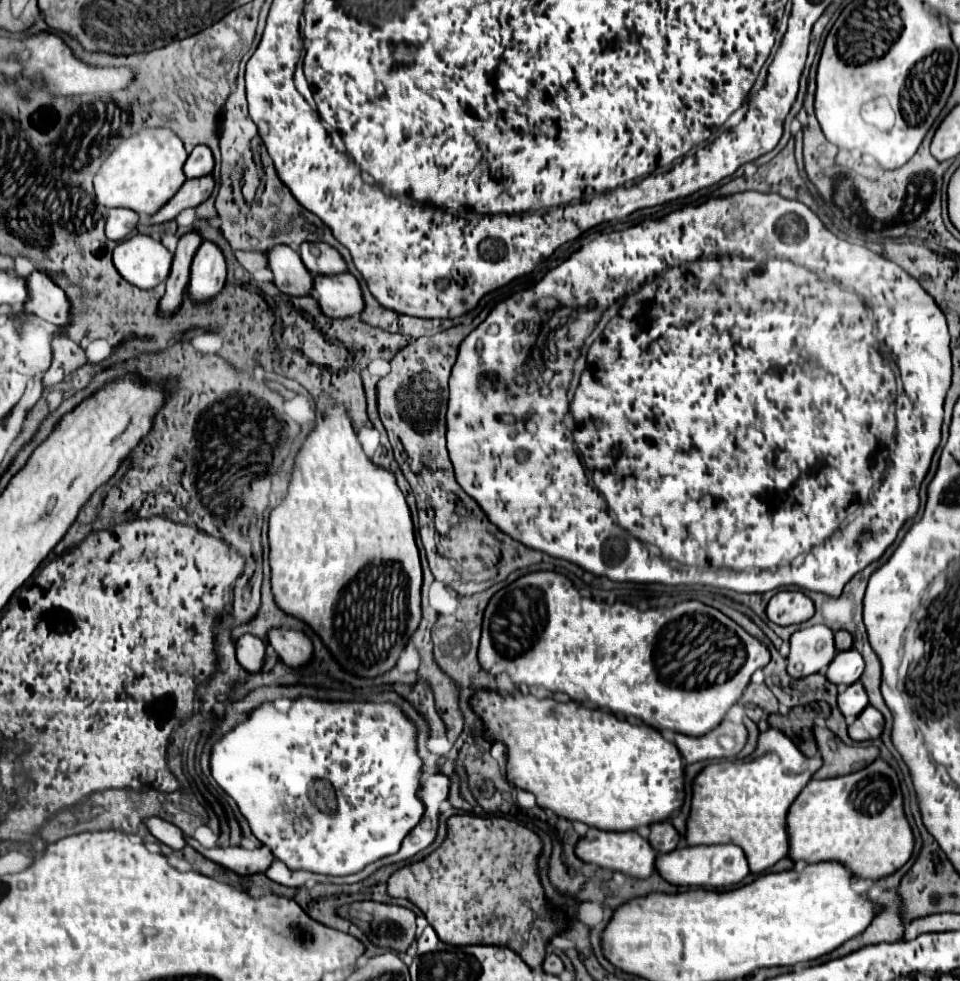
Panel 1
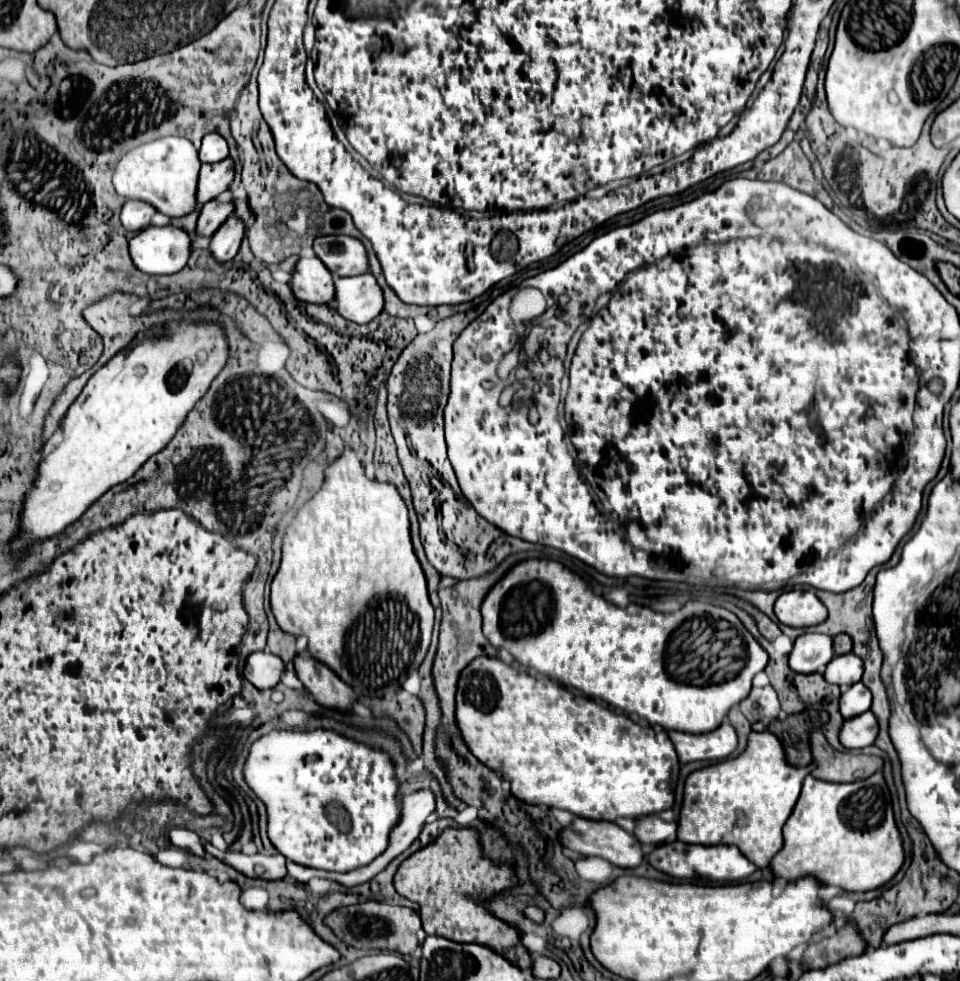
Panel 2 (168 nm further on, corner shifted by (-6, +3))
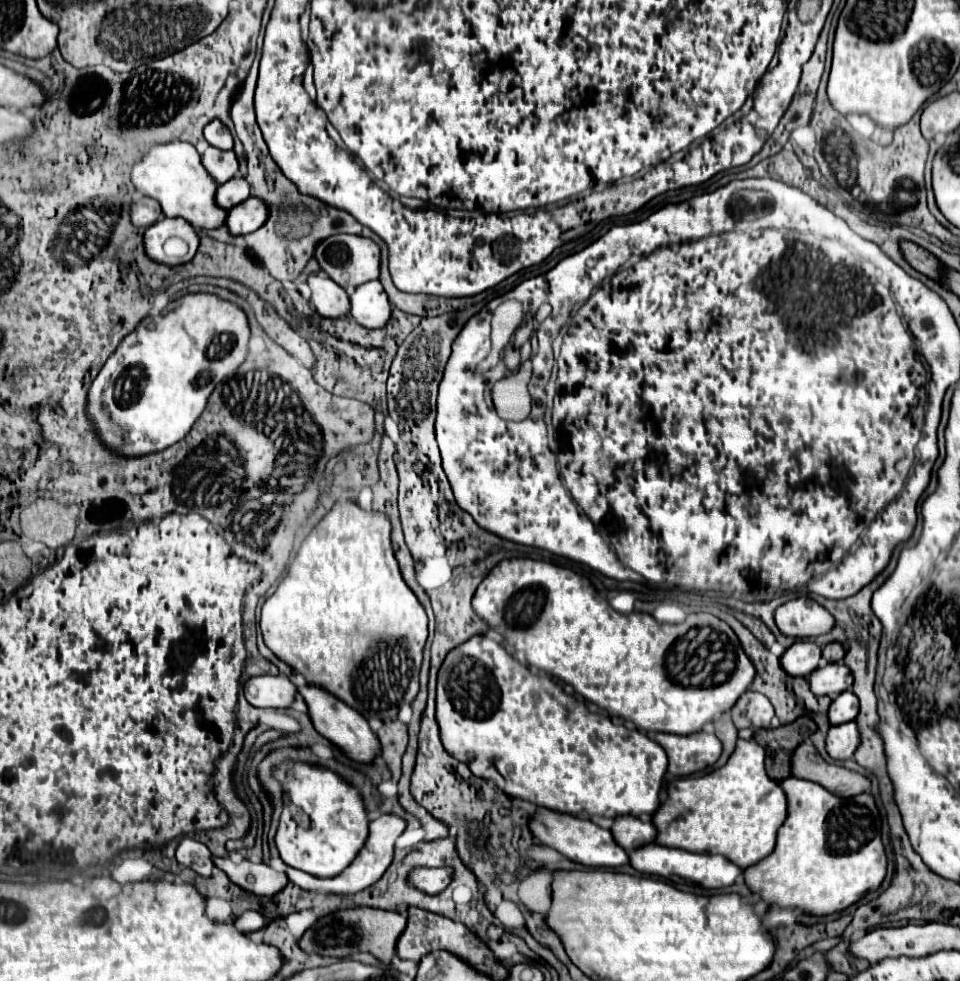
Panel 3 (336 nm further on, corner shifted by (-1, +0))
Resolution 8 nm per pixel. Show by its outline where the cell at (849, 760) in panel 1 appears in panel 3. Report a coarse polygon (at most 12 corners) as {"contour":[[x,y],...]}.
{"contour":[[805,739],[791,775],[819,783],[841,799],[861,795],[867,777],[823,761]]}

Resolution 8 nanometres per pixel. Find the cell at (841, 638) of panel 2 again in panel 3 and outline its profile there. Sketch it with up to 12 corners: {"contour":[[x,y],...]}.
{"contour":[[829,643],[823,659],[829,663],[841,661],[845,655],[841,643]]}

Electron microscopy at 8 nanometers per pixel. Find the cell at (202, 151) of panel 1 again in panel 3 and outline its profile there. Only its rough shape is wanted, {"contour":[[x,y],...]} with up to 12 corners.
{"contour":[[213,119],[205,139],[219,149],[233,149],[233,137],[225,123]]}

